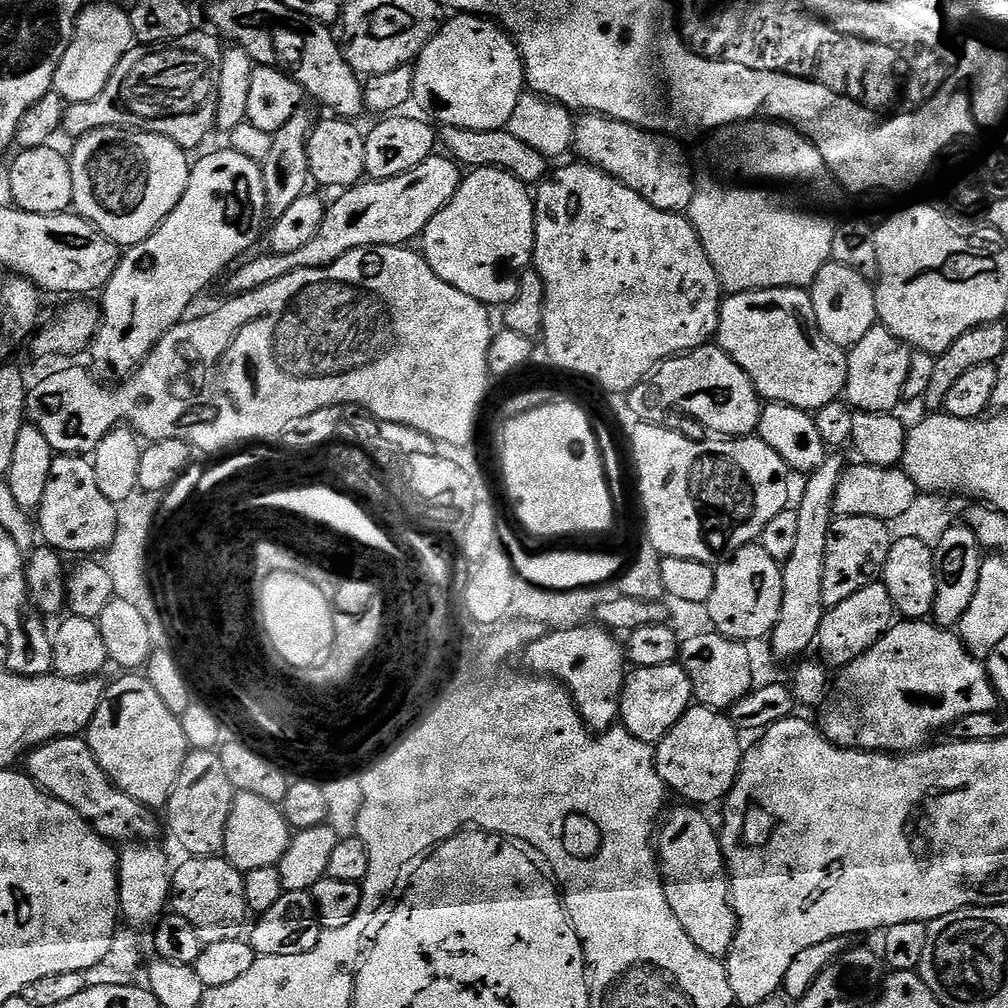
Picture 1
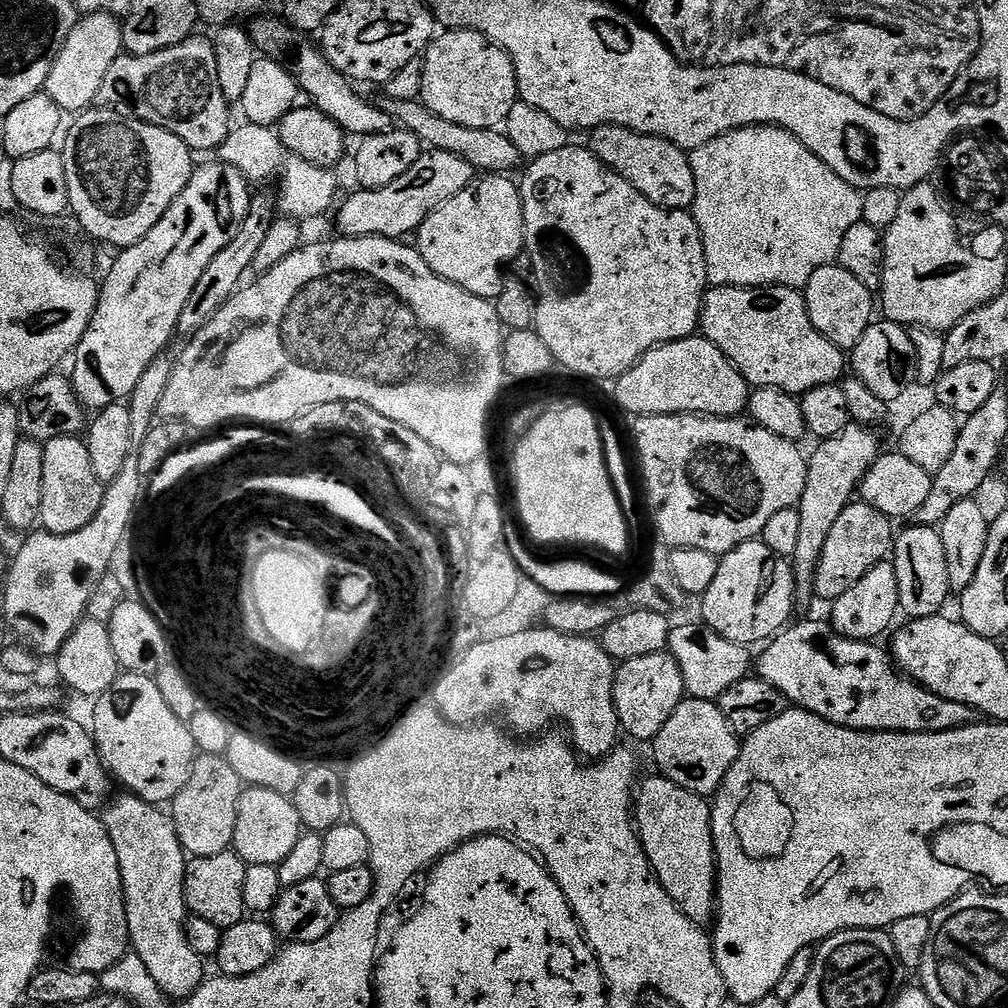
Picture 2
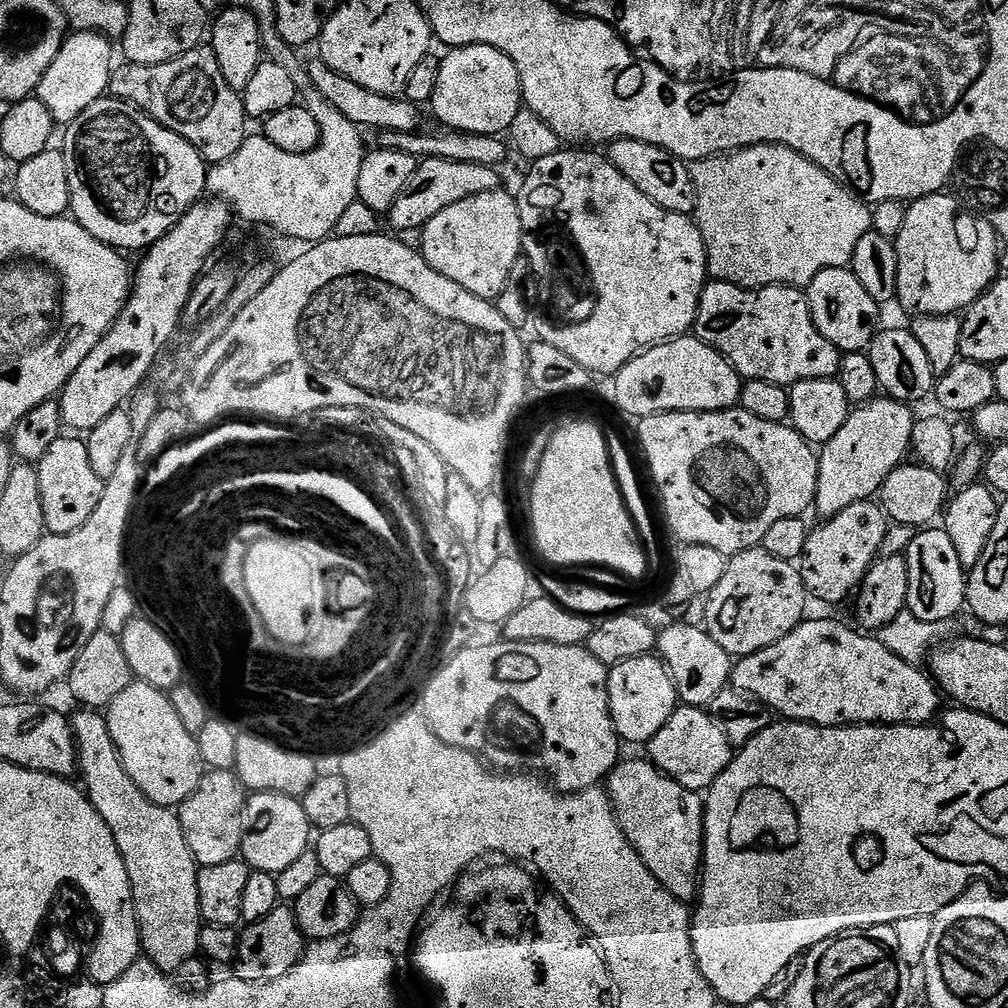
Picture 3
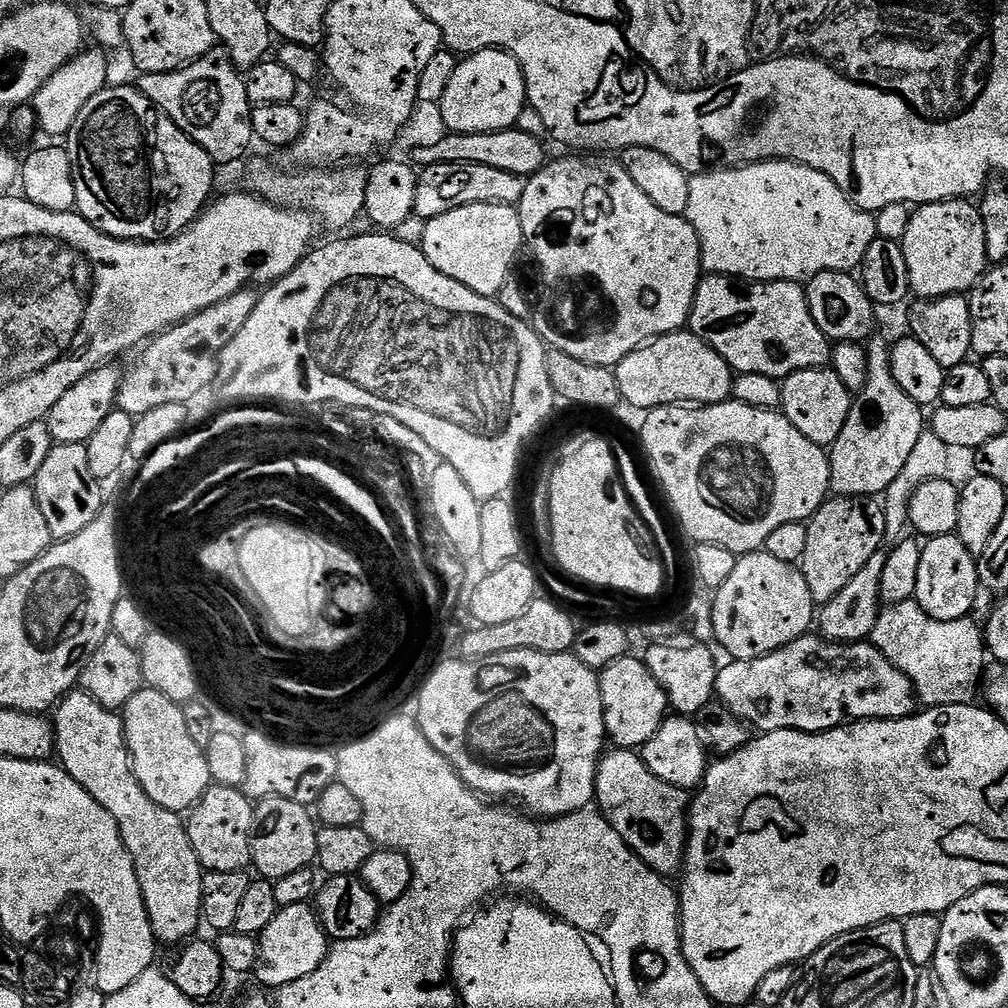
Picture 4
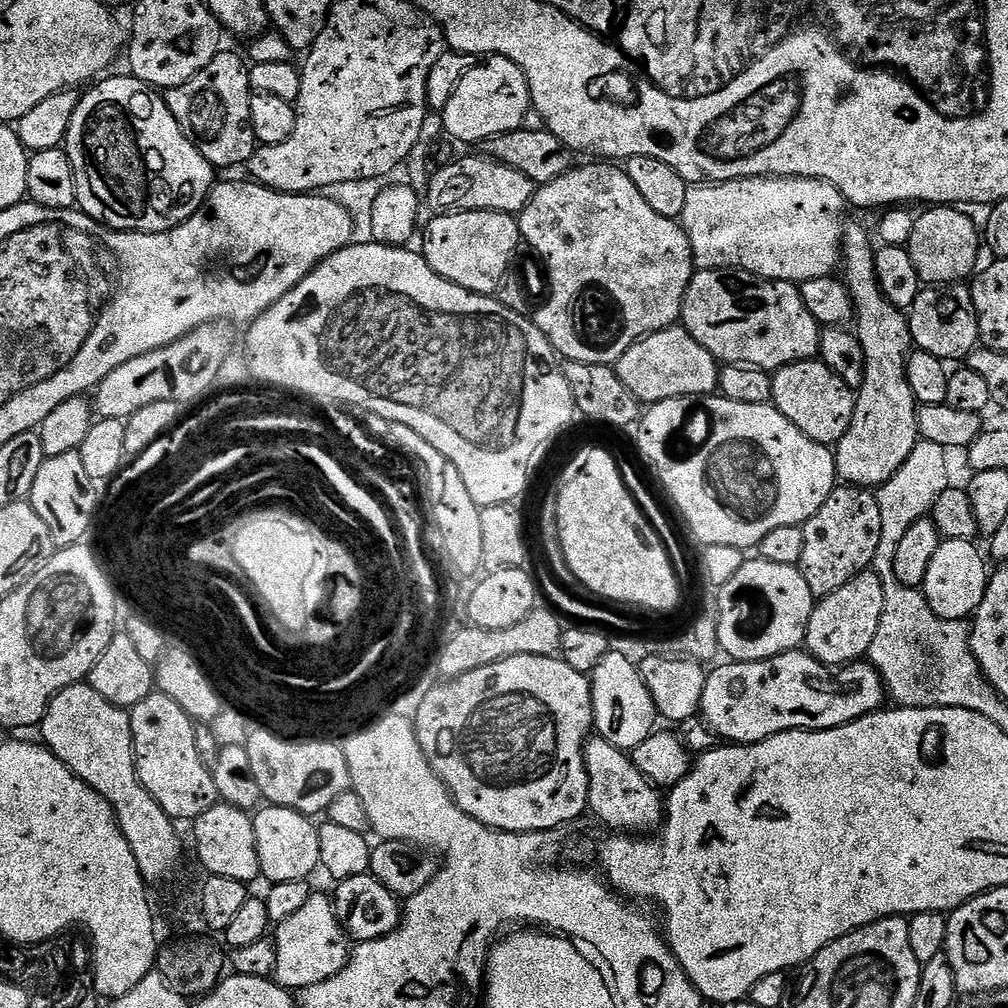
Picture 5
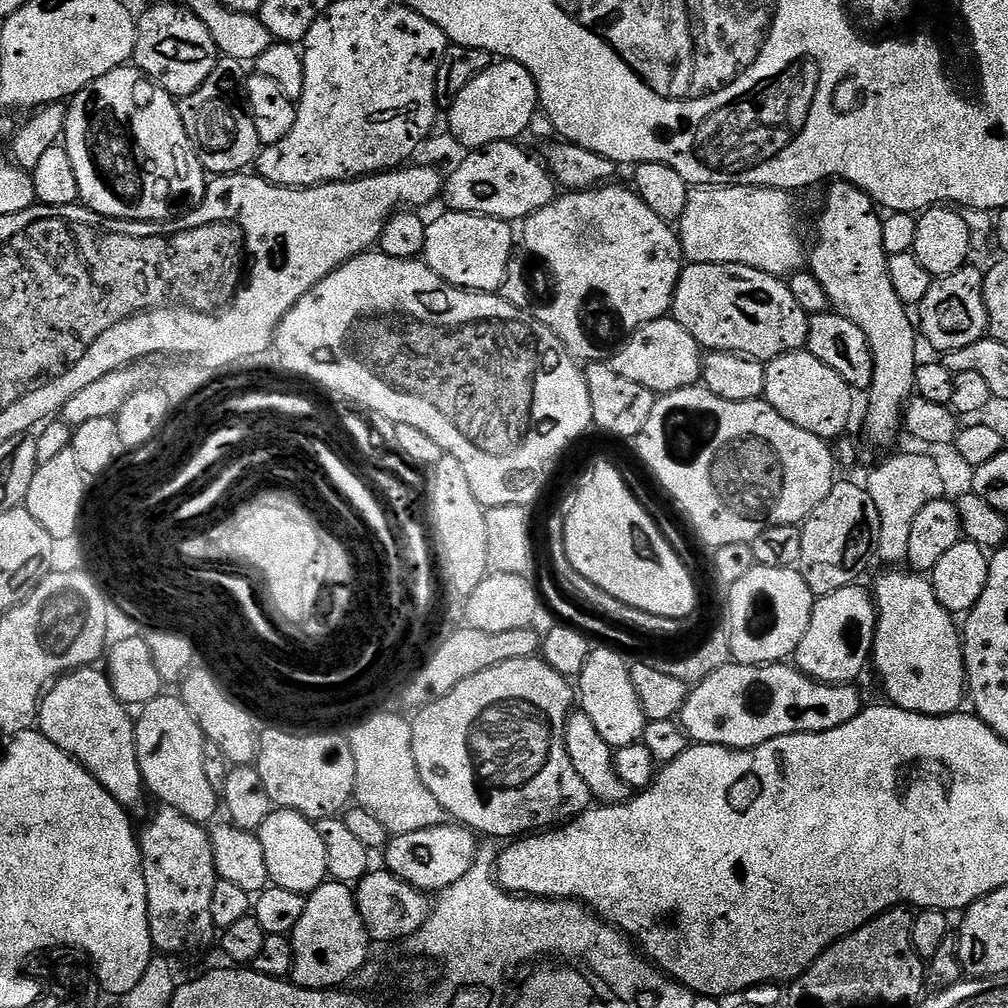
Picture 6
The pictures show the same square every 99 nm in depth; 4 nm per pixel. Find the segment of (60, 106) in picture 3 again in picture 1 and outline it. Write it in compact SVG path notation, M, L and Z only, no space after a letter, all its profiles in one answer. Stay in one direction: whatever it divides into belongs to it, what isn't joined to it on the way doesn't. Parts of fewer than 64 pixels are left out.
M92 4L80 9L80 17L76 19L76 29L72 31L72 41L66 46L66 54L62 54L62 62L58 62L58 70L54 74L52 87L61 97L65 105L90 102L106 90L106 82L110 82L110 74L122 62L122 58L137 43L132 25L132 17L116 4Z

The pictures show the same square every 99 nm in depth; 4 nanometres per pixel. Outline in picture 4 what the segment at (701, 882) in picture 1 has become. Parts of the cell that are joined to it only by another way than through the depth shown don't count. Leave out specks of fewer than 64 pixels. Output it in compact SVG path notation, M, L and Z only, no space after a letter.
M618 747L605 751L596 771L595 803L598 805L598 811L607 818L610 826L614 826L614 830L618 830L618 834L622 834L626 846L632 848L632 853L647 868L652 868L665 878L672 878L675 872L677 875L683 869L684 852L688 849L689 793L678 786L670 786L670 782L662 782L658 774L648 769L639 751Z

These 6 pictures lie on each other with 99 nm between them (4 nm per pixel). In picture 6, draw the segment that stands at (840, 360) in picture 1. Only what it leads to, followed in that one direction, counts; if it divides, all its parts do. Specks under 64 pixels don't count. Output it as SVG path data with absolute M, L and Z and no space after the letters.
M688 264L681 272L672 295L670 316L700 343L701 349L734 352L737 356L749 356L761 362L773 360L787 352L801 351L808 342L809 314L798 306L787 283L781 277L741 264Z

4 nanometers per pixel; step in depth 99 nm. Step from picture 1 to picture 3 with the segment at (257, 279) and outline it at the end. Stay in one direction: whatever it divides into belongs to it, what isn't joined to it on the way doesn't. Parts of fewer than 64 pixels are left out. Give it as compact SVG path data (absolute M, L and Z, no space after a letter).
M421 159L416 165L416 172L406 182L402 194L394 202L390 219L394 229L406 231L415 227L423 228L434 218L434 214L442 214L446 206L454 206L454 202L462 202L462 198L474 198L474 194L495 192L501 187L499 171L481 164L470 162L454 162L453 160Z

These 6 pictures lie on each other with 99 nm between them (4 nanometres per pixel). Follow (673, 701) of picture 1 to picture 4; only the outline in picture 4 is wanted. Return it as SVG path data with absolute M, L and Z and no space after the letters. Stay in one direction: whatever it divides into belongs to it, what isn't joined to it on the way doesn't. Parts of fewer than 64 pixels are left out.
M629 654L610 662L599 673L604 707L604 731L615 747L640 750L662 726L670 712L668 695L658 686L639 655Z

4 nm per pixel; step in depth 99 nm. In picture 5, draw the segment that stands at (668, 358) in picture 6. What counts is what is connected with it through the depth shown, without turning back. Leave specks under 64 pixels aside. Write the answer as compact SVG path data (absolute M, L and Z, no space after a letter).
M683 326L663 328L635 340L614 367L622 386L644 406L679 396L711 396L720 382L718 361Z

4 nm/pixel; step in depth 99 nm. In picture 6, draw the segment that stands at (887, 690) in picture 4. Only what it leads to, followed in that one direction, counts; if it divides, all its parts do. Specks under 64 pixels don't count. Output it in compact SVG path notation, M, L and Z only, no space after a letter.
M730 662L689 691L678 723L689 741L743 750L799 732L834 730L861 711L860 692L852 684L821 684L788 662Z

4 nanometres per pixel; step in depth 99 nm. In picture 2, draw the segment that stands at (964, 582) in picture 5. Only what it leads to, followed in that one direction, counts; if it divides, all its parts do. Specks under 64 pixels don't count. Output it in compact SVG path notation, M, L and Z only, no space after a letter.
M911 527L895 537L894 563L898 574L900 612L912 620L921 620L927 616L941 615L953 589L950 574L946 574L946 546L942 546L939 531L935 527Z

